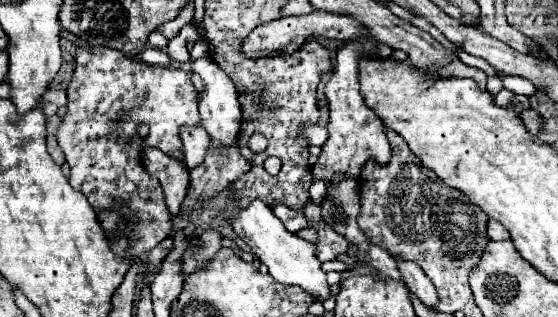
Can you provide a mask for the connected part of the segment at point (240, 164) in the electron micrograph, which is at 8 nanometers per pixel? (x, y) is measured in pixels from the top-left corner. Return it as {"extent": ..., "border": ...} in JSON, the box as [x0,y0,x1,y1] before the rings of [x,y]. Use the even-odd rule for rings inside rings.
{"extent":[184,144,250,206],"border":[[[238,144],[234,146],[210,146],[200,166],[190,170],[192,188],[184,206],[194,206],[198,198],[210,198],[222,192],[232,180],[250,170],[248,158],[242,156]]]}

